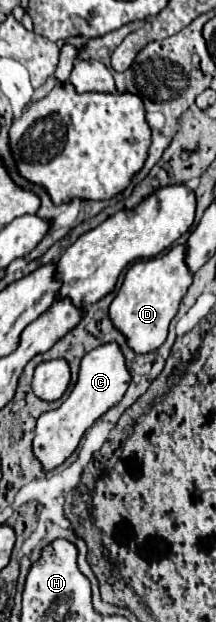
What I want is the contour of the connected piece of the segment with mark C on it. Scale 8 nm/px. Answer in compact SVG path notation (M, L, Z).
M104 344L94 348L92 352L84 354L78 370L78 382L70 396L64 400L64 404L52 412L46 412L38 418L36 432L34 432L34 442L32 442L32 452L42 464L44 472L50 472L58 468L78 446L80 438L84 432L112 406L116 406L130 384L130 372L126 370L124 356L118 348L118 344Z

